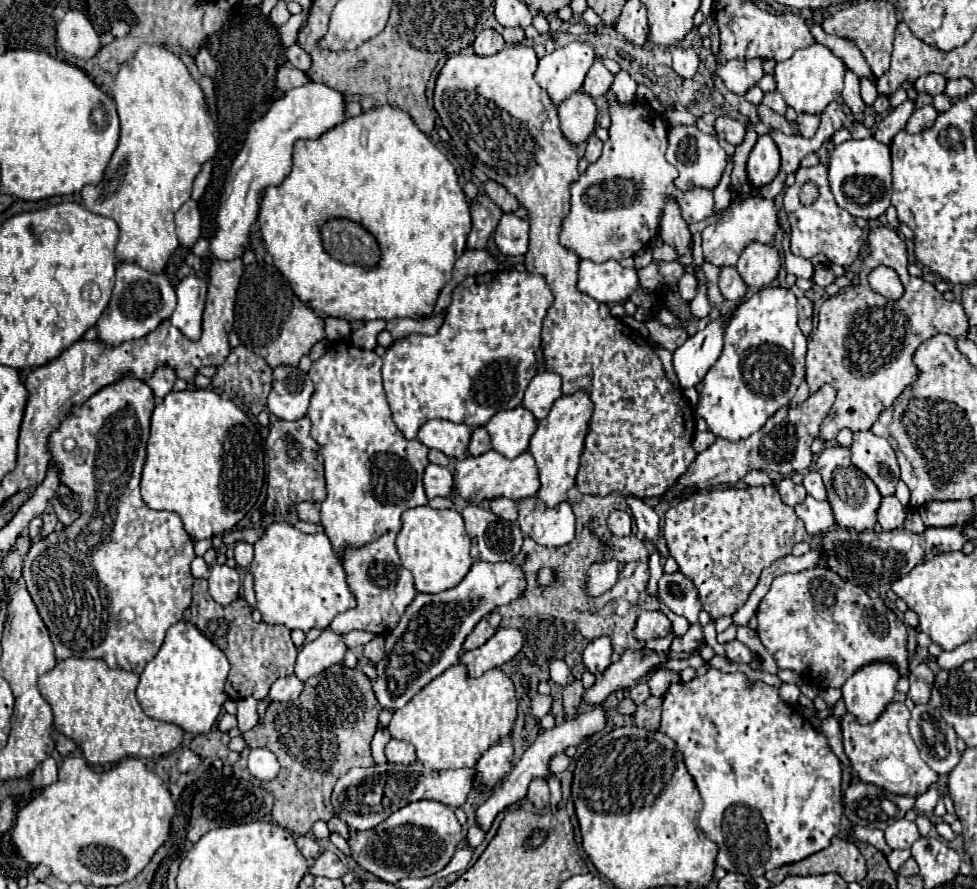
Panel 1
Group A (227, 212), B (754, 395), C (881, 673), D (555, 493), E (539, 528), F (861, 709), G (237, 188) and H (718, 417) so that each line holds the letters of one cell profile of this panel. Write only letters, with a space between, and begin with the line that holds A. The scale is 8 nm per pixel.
A G
B H
C F
D
E

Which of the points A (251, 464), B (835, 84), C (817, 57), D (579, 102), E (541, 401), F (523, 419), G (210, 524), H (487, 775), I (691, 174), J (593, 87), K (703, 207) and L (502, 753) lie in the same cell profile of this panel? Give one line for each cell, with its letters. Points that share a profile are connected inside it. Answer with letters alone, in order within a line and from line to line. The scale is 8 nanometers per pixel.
A G
B C
D
E
F
H L
I
J
K

